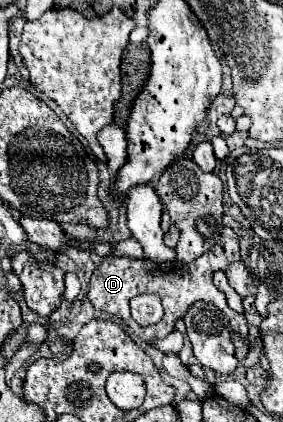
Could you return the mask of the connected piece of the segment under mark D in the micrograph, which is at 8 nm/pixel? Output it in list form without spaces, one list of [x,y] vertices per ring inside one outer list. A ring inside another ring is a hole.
[[[224,226],[220,240],[212,246],[212,250],[208,250],[204,256],[196,258],[196,262],[190,264],[180,264],[180,262],[166,262],[166,264],[158,264],[158,262],[150,262],[150,260],[134,260],[134,258],[120,258],[120,256],[104,256],[100,268],[92,274],[90,278],[90,290],[88,290],[88,300],[92,302],[92,306],[96,310],[102,310],[106,314],[116,314],[120,316],[146,344],[152,344],[156,340],[166,338],[166,334],[170,334],[174,330],[174,320],[182,318],[184,312],[188,310],[188,306],[192,306],[198,300],[204,302],[212,302],[214,306],[218,306],[228,318],[230,318],[230,326],[236,332],[234,338],[234,346],[236,346],[236,356],[242,362],[248,354],[248,348],[240,342],[240,338],[244,338],[248,334],[248,322],[244,318],[244,314],[234,312],[228,302],[224,292],[220,292],[214,284],[212,284],[212,272],[216,270],[226,270],[228,264],[240,260],[240,252],[238,252],[238,236],[234,234],[232,228]],[[138,294],[158,294],[162,298],[162,306],[164,306],[164,316],[158,324],[154,326],[140,326],[134,322],[134,318],[130,316],[130,298],[138,296]]]

